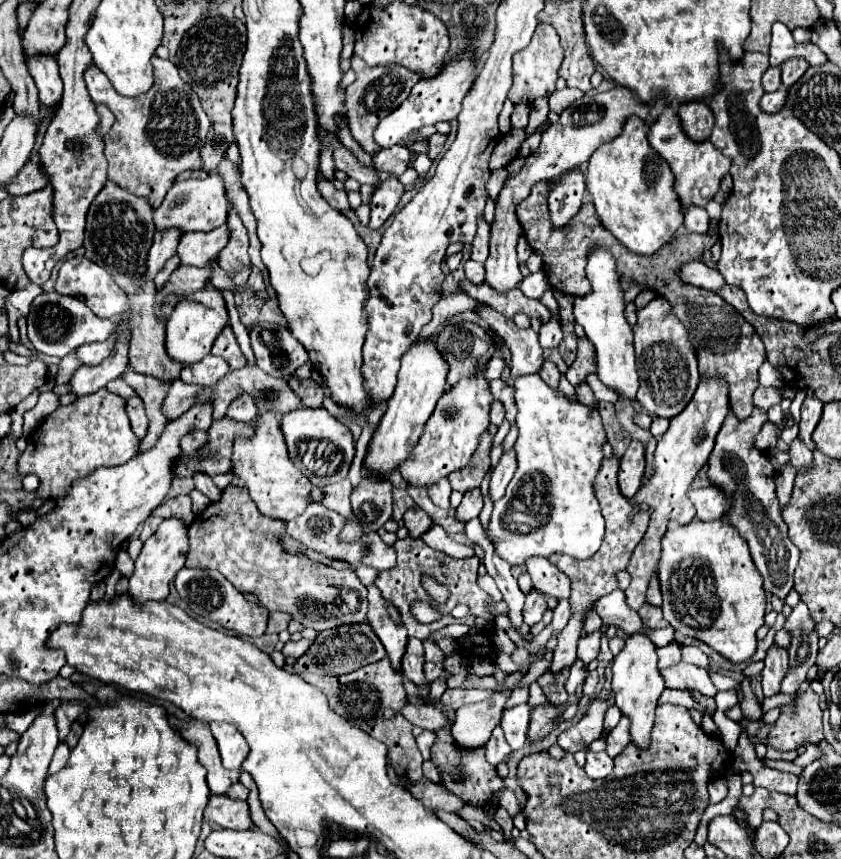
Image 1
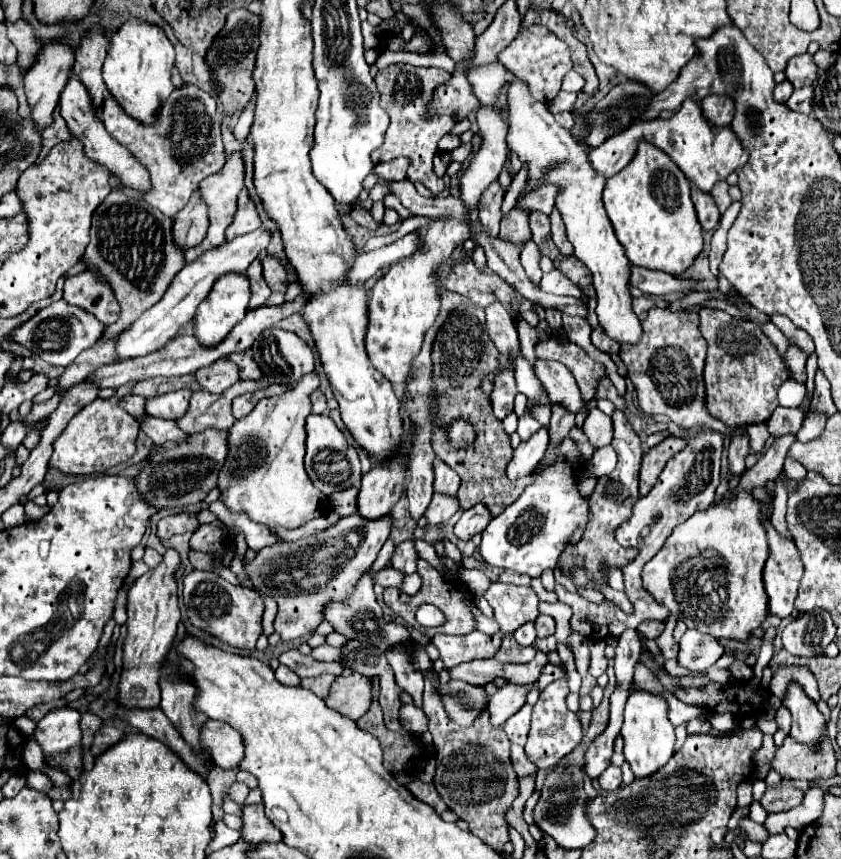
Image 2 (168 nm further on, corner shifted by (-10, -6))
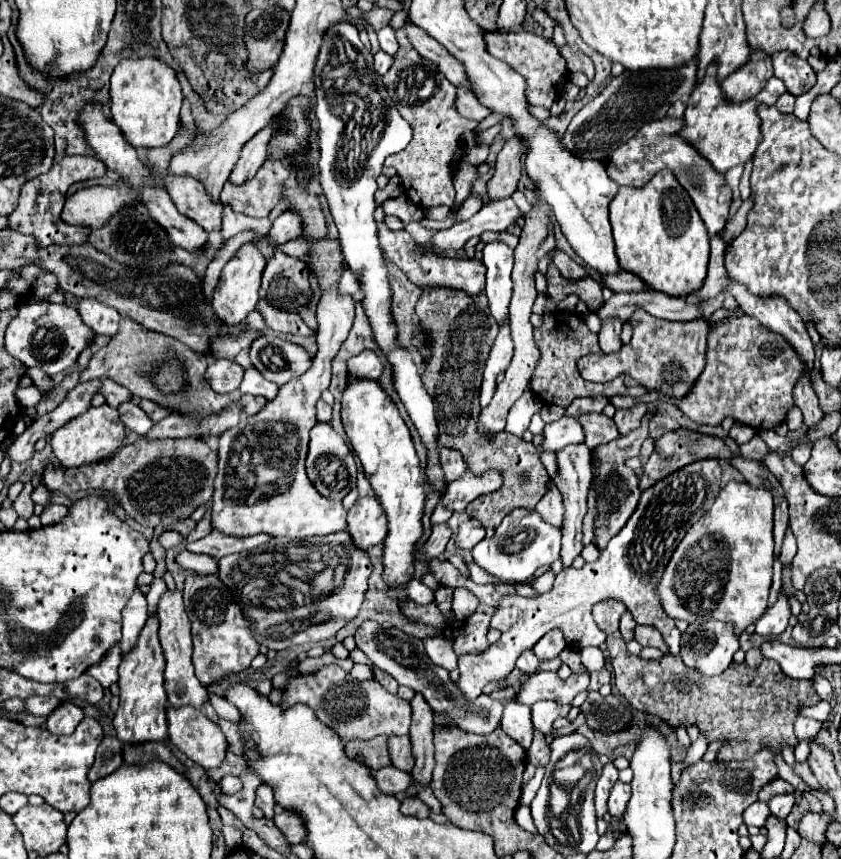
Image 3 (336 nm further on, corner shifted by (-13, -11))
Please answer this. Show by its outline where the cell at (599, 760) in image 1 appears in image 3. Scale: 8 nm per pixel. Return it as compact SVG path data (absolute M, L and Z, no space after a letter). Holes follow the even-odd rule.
M617 782L611 790L611 796L609 796L609 814L613 818L621 818L625 808L627 808L627 802L629 802L629 796L631 796L631 786L629 784L623 784L623 782Z

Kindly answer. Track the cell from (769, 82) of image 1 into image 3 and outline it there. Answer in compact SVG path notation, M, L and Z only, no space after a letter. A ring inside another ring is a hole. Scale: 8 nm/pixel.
M785 92L785 94L779 96L779 100L775 102L775 108L777 108L781 114L791 114L791 112L793 112L793 102L795 102L795 96L791 96L789 92Z

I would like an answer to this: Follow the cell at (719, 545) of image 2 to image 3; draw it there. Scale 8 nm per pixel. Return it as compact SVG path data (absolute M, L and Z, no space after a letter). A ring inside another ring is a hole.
M727 482L727 486L715 498L711 510L699 518L685 538L679 542L665 568L659 584L661 604L671 618L685 622L719 620L733 622L737 634L753 624L765 612L773 574L773 494L765 486L751 486L749 482Z

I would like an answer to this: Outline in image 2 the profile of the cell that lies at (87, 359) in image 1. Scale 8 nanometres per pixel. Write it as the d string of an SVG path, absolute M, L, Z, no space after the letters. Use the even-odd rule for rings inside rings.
M260 227L252 233L246 233L238 239L232 239L230 243L220 245L218 249L210 249L210 251L202 253L190 265L184 265L184 269L170 283L164 297L156 305L152 305L138 321L134 321L126 331L122 331L118 335L118 339L116 339L116 357L118 357L118 361L150 355L150 353L162 349L166 343L170 343L180 333L180 329L184 329L192 321L194 311L206 299L206 295L210 293L214 281L218 277L226 275L226 273L244 273L246 267L258 255L266 253L264 249L266 249L268 241L270 241L270 233L264 227Z

